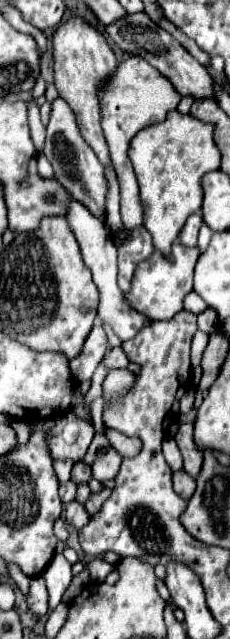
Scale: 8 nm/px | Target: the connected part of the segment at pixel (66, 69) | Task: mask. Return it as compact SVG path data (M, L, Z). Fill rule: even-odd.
M71 16L61 22L53 34L53 70L55 70L55 86L59 96L67 100L67 104L77 114L79 130L85 142L93 148L101 164L109 164L109 150L103 138L103 130L99 124L99 100L97 100L97 84L105 80L113 68L117 68L117 60L113 50L109 48L105 36L91 26L81 16Z

